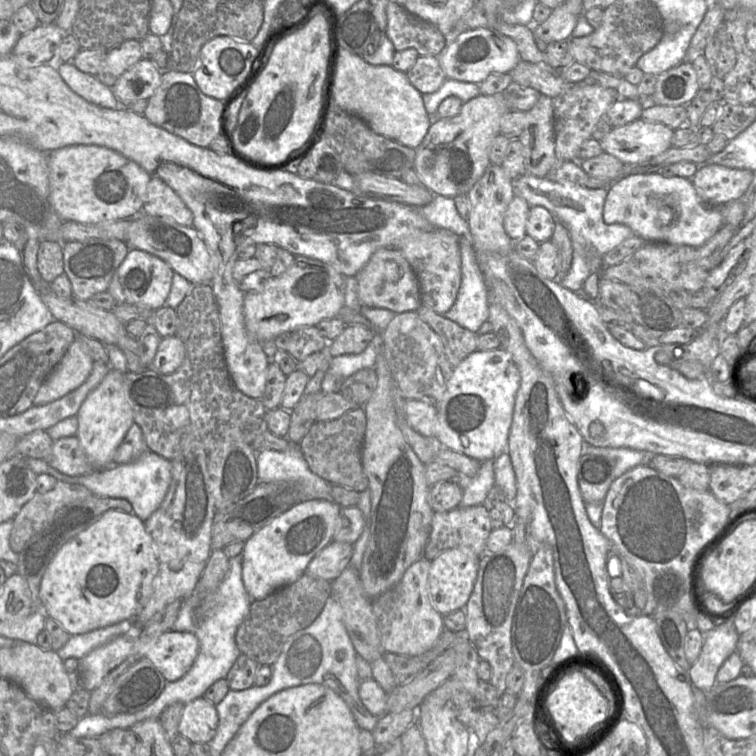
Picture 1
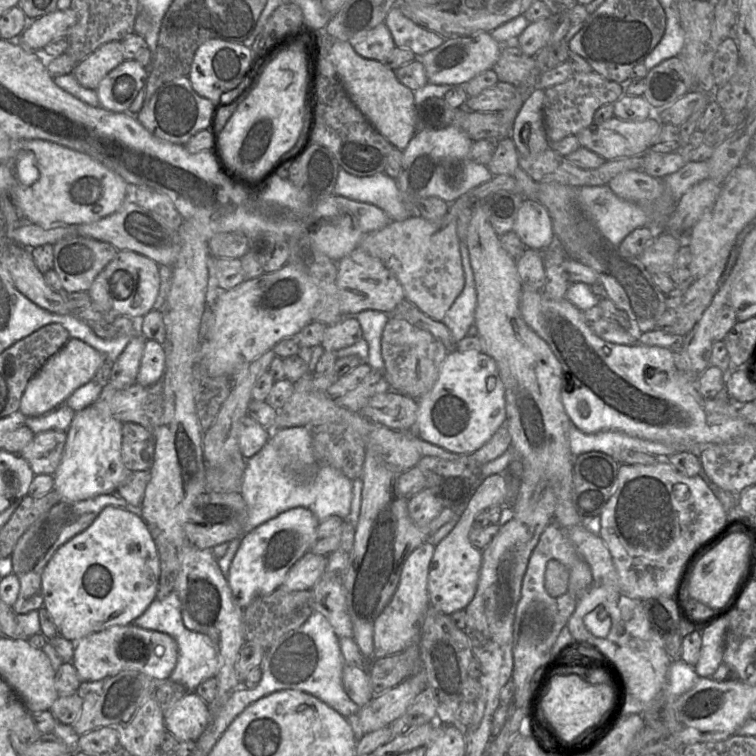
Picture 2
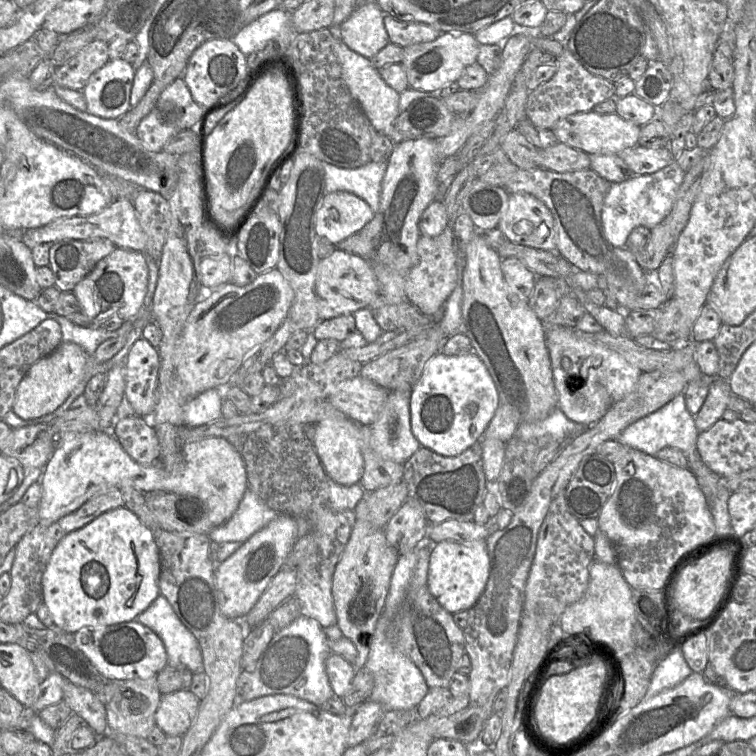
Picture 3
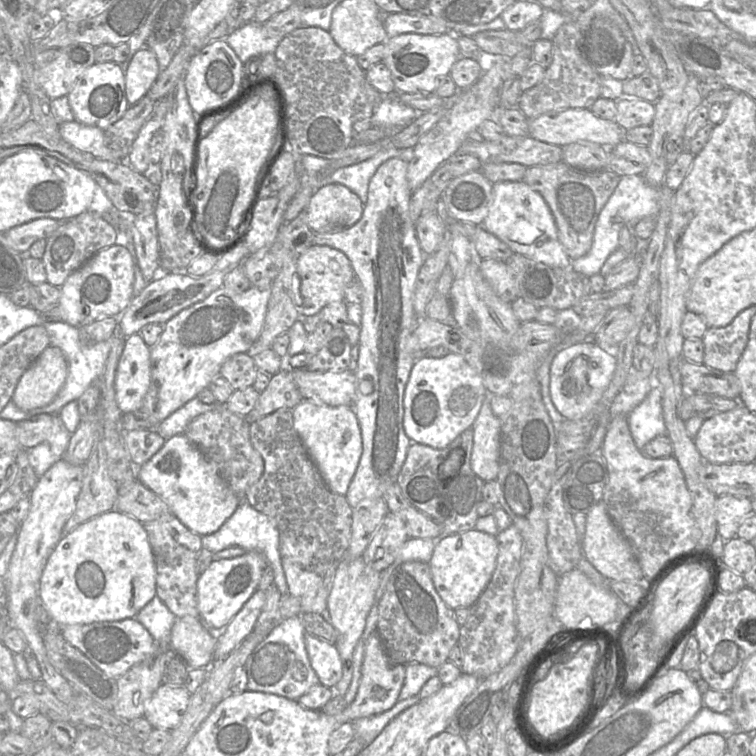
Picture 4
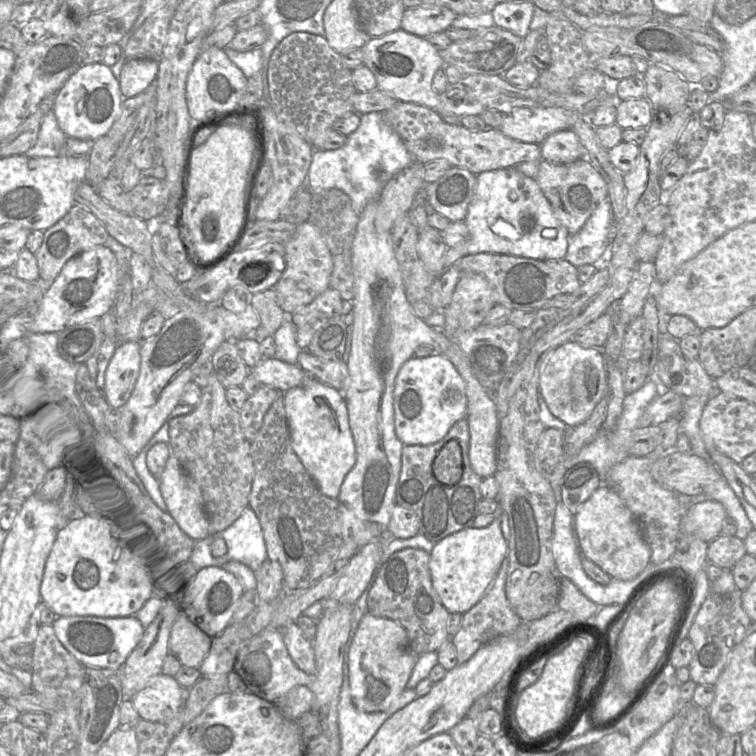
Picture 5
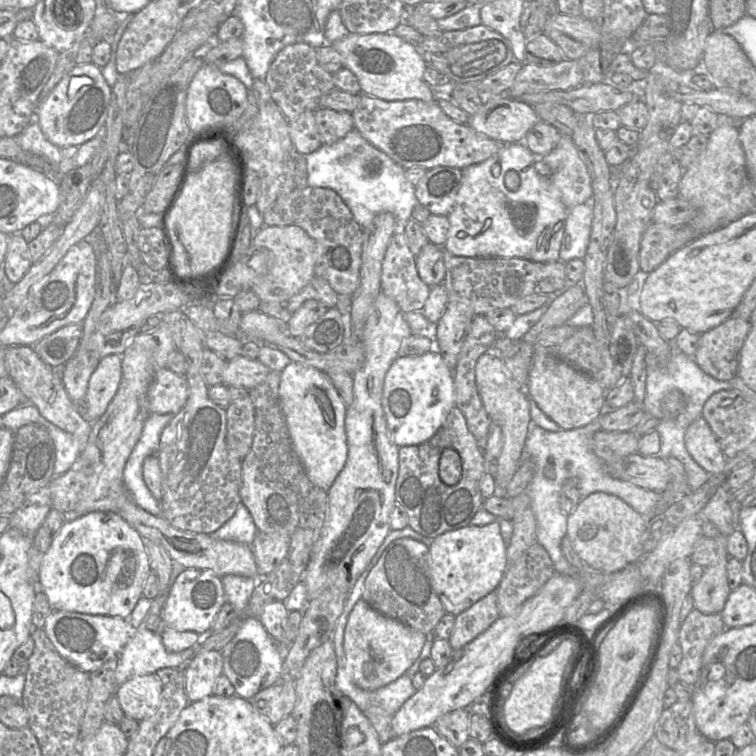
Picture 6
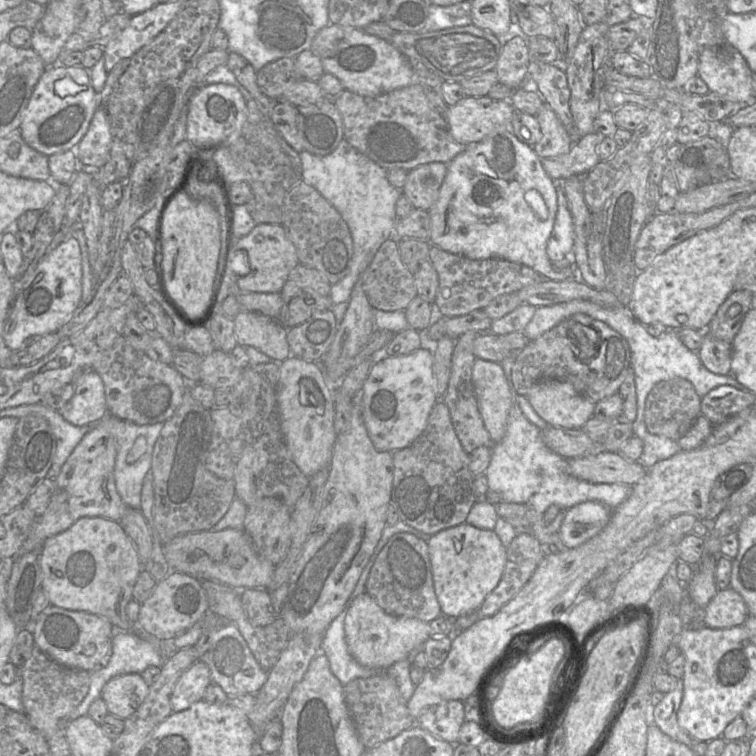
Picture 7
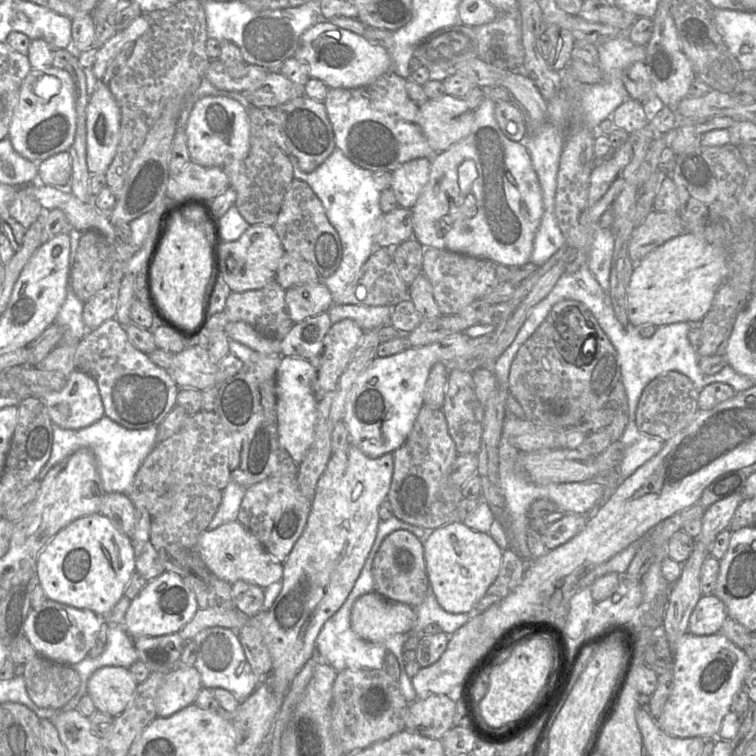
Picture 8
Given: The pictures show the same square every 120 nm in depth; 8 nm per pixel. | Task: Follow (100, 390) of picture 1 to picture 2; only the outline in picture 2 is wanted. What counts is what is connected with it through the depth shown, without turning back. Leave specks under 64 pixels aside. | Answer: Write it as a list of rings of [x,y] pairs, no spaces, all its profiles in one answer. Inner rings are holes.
[[[91,405],[76,412],[67,434],[61,462],[54,476],[54,491],[62,501],[76,502],[115,493],[131,473],[121,456],[123,423],[101,414]]]

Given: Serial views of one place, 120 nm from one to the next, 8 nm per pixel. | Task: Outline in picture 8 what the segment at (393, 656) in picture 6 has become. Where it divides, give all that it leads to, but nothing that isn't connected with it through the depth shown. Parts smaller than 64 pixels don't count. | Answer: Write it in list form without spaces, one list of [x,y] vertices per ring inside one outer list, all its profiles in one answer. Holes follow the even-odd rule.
[[[371,592],[354,602],[351,627],[364,640],[383,642],[394,634],[412,632],[416,618],[413,607]]]

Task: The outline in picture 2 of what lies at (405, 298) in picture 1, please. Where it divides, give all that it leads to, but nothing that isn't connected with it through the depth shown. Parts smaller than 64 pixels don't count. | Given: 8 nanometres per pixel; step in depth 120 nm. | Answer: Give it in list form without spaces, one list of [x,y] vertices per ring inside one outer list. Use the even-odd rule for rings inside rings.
[[[356,248],[337,261],[337,278],[341,310],[356,315],[364,310],[377,310],[390,314],[405,299],[404,291],[390,270],[376,257]]]

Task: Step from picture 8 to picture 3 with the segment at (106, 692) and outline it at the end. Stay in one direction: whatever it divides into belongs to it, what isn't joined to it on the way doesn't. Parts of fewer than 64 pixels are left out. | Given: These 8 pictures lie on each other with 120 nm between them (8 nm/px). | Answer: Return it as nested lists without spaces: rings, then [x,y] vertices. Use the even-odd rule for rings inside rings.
[[[189,690],[161,695],[155,713],[156,725],[167,736],[183,736],[192,725],[200,700]]]

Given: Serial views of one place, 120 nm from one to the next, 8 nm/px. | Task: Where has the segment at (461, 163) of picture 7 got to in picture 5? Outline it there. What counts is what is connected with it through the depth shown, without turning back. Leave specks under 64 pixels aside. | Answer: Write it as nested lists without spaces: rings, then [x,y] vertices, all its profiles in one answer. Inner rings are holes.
[[[516,167],[485,171],[477,174],[477,186],[464,220],[469,238],[456,247],[449,247],[445,255],[445,268],[459,259],[478,253],[513,255],[536,260],[564,259],[568,248],[568,230],[556,217],[550,202],[533,178],[525,176]]]

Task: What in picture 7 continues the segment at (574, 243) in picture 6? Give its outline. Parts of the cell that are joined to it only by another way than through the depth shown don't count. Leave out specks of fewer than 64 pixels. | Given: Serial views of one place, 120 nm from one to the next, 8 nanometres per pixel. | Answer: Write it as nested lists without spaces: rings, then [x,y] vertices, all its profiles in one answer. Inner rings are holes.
[[[559,182],[556,184],[558,210],[546,246],[546,253],[551,261],[560,261],[566,258],[572,252],[574,244],[573,219],[561,184]]]

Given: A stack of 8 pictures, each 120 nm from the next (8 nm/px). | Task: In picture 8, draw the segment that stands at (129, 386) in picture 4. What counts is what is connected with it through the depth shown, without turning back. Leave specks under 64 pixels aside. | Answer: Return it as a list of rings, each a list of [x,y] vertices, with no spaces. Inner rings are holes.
[[[78,370],[67,376],[61,390],[48,392],[39,399],[46,406],[53,424],[64,429],[86,428],[105,415],[96,381]]]

